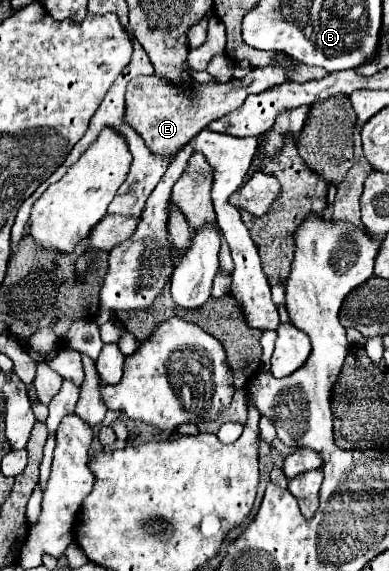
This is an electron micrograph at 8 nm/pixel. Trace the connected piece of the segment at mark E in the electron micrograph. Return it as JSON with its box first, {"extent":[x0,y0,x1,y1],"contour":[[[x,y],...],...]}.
{"extent":[125,55,295,155],"contour":[[[277,55],[269,67],[253,69],[243,79],[233,79],[225,85],[209,83],[195,87],[175,87],[167,81],[161,81],[157,75],[151,77],[135,77],[127,87],[127,117],[125,121],[137,129],[137,133],[145,139],[147,147],[159,155],[177,153],[189,139],[193,139],[201,129],[205,129],[211,121],[221,119],[229,111],[235,111],[243,105],[245,97],[251,93],[261,93],[273,85],[281,85],[287,81],[287,73],[295,67],[295,61],[289,55]]]}

